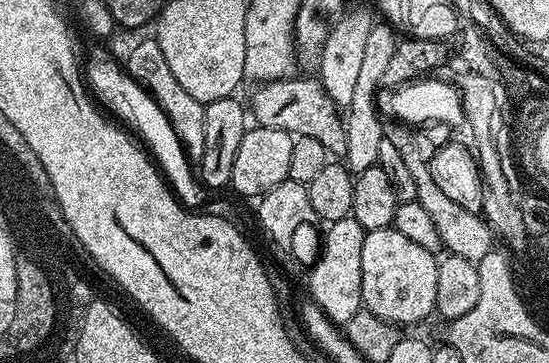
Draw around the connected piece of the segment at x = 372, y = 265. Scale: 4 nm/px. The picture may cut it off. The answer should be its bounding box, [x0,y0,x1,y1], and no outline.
[361,227,438,325]

